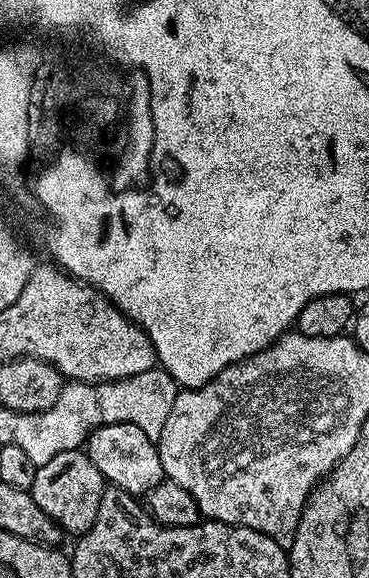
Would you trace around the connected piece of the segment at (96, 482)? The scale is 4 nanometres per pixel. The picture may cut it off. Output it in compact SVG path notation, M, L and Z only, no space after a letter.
M77 449L58 453L58 457L50 457L46 465L36 468L34 485L30 492L32 499L60 526L61 532L79 537L86 534L94 525L94 517L98 517L98 505L104 492L106 481L102 473L98 473L98 465L90 461L87 450Z

